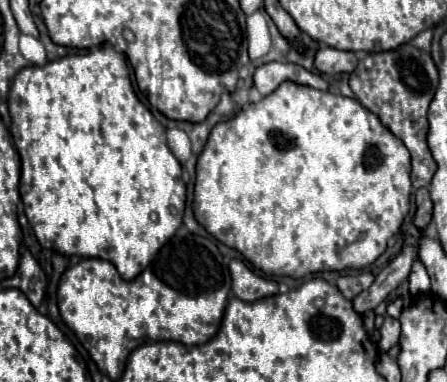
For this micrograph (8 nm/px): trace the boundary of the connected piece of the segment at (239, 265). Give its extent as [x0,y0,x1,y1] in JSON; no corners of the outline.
[229,259,279,303]

